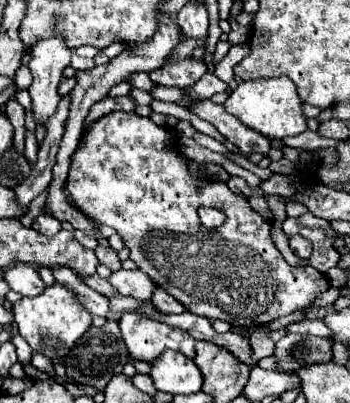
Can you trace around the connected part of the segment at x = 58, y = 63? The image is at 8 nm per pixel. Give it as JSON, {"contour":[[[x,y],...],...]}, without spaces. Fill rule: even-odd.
{"contour":[[[61,36],[37,42],[33,48],[33,58],[29,62],[31,74],[33,74],[33,84],[29,86],[29,94],[31,94],[31,106],[33,106],[33,118],[37,124],[47,124],[49,116],[53,116],[53,112],[57,112],[57,104],[61,102],[61,94],[59,94],[59,82],[63,80],[63,70],[65,66],[69,66],[69,58],[71,58],[71,50],[63,44]]]}

